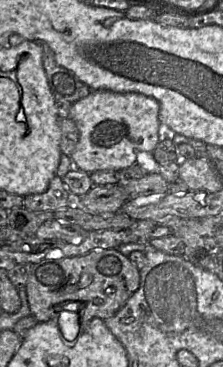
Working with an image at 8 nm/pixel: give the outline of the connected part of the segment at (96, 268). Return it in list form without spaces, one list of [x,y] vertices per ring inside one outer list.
[[[112,248],[83,256],[41,260],[31,265],[25,290],[31,315],[38,322],[46,322],[64,311],[78,313],[83,328],[93,318],[105,320],[114,316],[139,285],[139,270],[127,256]]]

